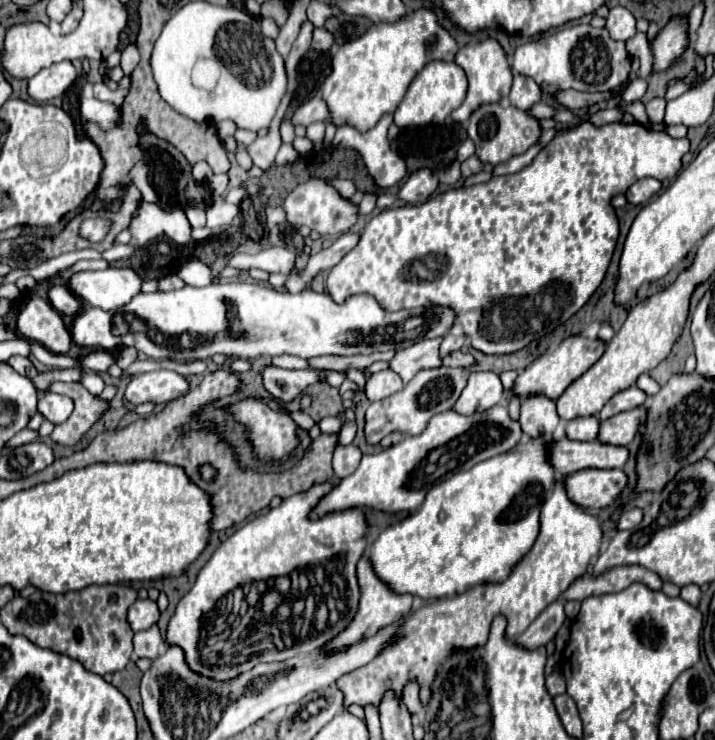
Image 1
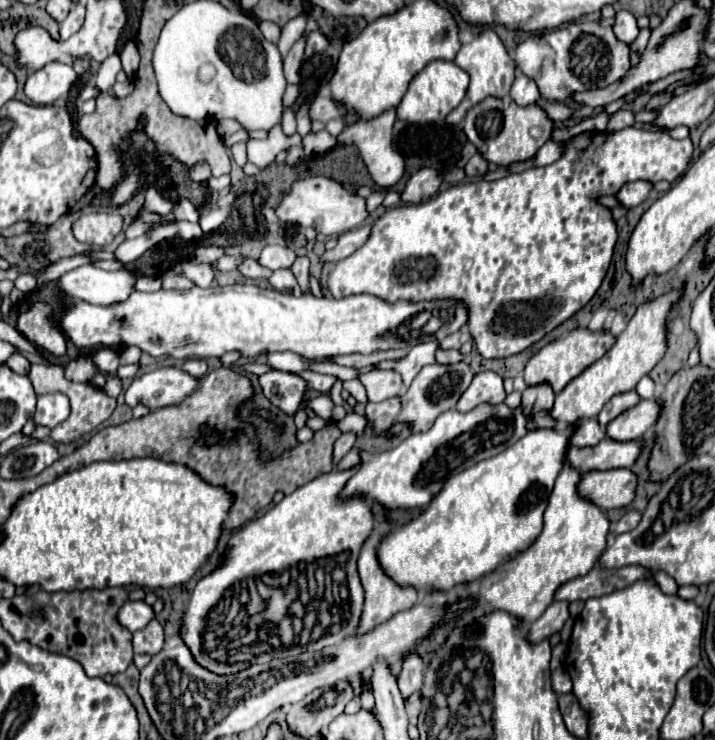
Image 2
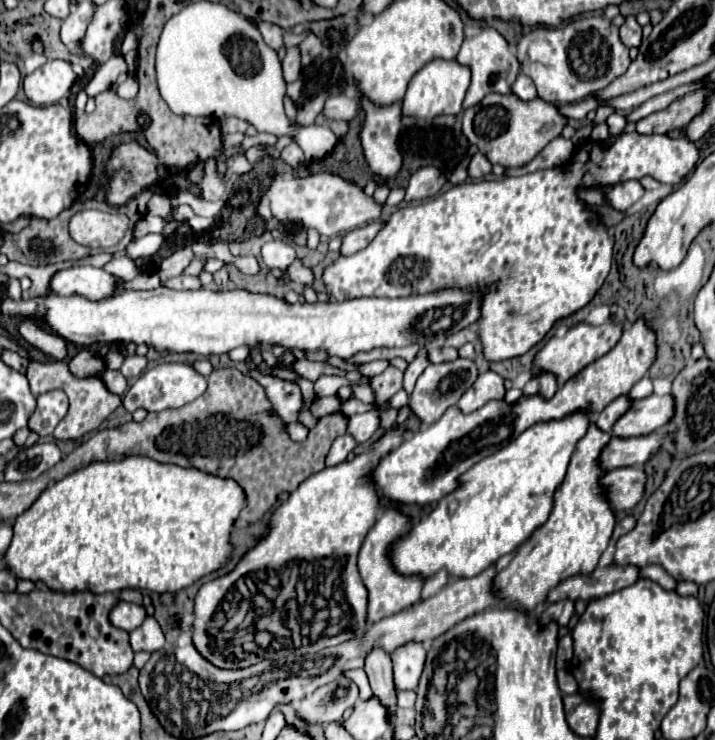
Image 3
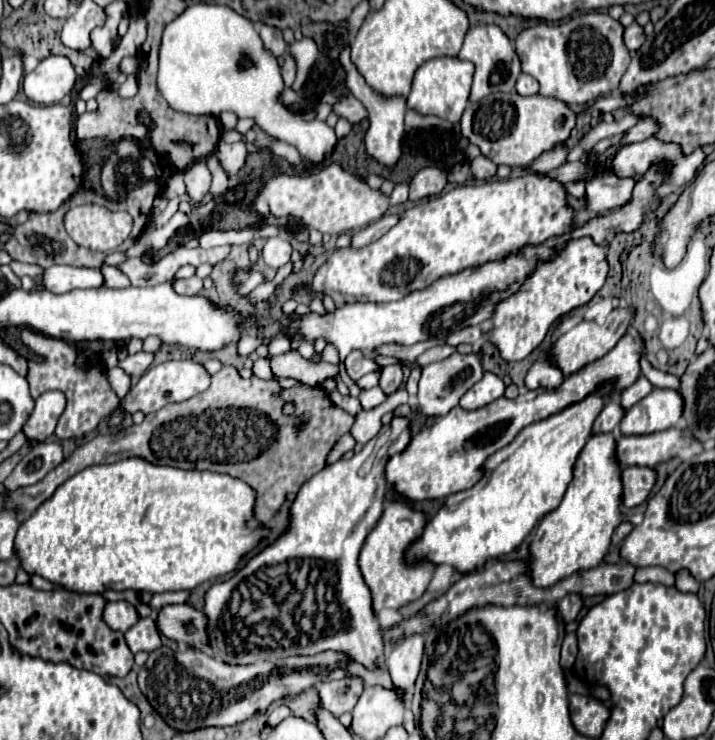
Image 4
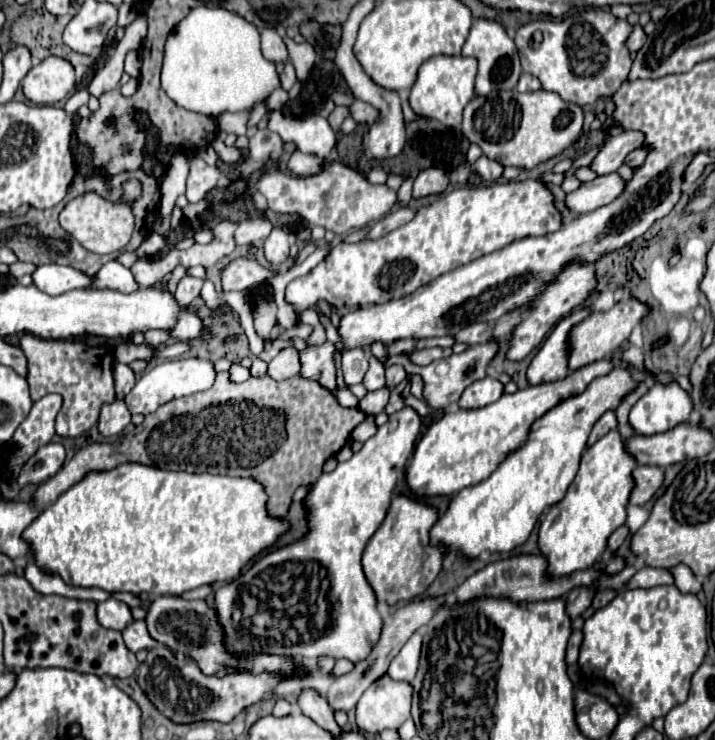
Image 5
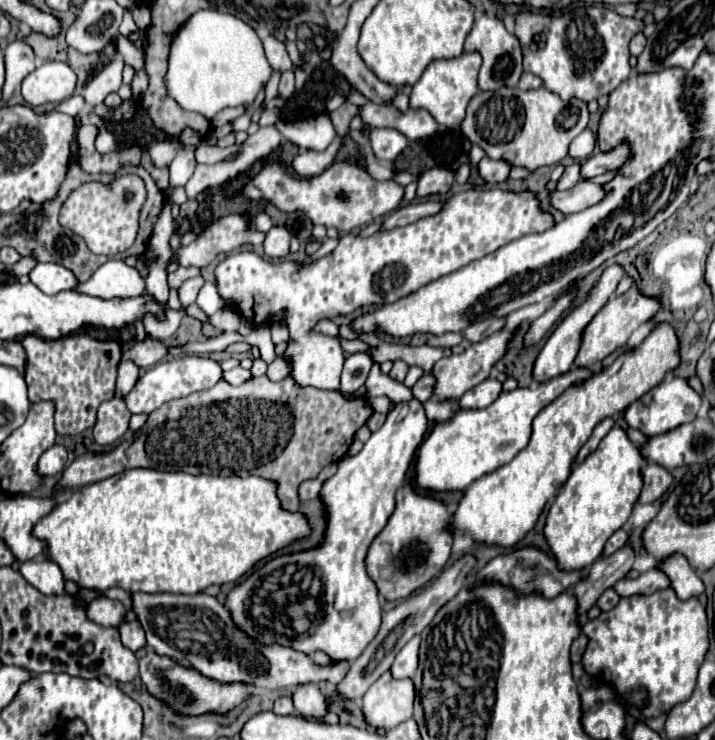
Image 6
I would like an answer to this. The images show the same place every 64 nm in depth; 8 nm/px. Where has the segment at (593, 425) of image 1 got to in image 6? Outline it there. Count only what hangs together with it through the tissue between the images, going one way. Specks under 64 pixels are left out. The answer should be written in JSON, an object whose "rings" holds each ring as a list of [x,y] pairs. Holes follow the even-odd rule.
{"rings":[[[614,426],[598,450],[576,466],[548,510],[544,534],[562,570],[582,570],[600,558],[606,540],[620,530],[638,502],[644,478],[640,476],[646,460],[640,448],[628,438],[626,430]]]}

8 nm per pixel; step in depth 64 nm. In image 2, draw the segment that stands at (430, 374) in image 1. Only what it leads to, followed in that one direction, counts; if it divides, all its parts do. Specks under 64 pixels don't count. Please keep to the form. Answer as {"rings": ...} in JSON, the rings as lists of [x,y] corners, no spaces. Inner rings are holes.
{"rings":[[[456,362],[456,364],[448,364],[448,366],[444,366],[444,364],[424,366],[404,396],[394,396],[394,398],[378,402],[378,404],[368,402],[366,416],[372,422],[372,428],[376,432],[388,430],[390,426],[394,426],[394,422],[406,422],[406,424],[410,422],[414,432],[424,432],[434,424],[434,420],[436,420],[436,416],[440,416],[440,412],[446,412],[456,406],[458,398],[470,386],[472,378],[474,378],[474,372],[472,372],[470,364],[466,364],[466,362]]]}

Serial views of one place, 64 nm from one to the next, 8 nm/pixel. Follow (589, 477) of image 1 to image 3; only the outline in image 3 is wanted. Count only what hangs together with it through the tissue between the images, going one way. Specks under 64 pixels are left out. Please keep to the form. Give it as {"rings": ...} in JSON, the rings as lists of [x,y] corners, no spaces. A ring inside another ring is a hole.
{"rings":[[[616,468],[602,476],[602,484],[608,490],[608,498],[614,508],[634,508],[646,490],[646,472],[642,468]]]}

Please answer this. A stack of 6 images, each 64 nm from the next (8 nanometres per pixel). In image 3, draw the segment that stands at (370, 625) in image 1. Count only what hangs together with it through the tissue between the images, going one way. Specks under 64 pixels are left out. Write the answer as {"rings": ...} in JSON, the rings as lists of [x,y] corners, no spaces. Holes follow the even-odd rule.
{"rings":[[[386,508],[382,512],[380,520],[374,524],[374,528],[364,538],[364,544],[362,544],[360,554],[358,554],[358,570],[360,570],[360,576],[364,580],[364,586],[368,588],[368,622],[370,624],[374,624],[374,622],[378,622],[390,614],[402,612],[420,600],[424,578],[416,576],[416,574],[404,576],[390,562],[392,544],[396,540],[400,540],[400,536],[406,536],[410,532],[412,524],[414,524],[414,520],[408,518],[406,514],[402,514],[400,510]]]}

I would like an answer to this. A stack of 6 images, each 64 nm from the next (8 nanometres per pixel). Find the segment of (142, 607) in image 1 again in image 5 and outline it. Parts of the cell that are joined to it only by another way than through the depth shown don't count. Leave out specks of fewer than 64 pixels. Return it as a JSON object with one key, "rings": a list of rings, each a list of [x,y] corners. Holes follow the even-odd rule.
{"rings":[[[114,598],[106,602],[98,602],[96,616],[104,628],[112,628],[112,630],[124,630],[132,622],[130,608],[124,602],[118,602]]]}

